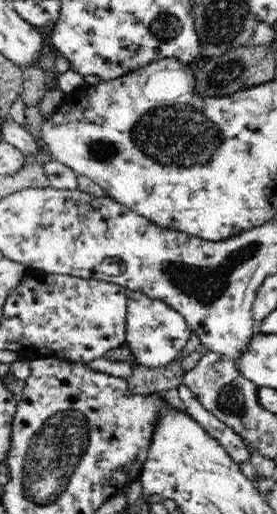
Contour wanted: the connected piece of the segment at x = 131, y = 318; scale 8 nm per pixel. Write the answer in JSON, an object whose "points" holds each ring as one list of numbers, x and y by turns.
{"points":[[129,290,126,293,126,341,135,365,164,367,176,359,176,355,188,343,191,329,181,312,170,307,165,300,150,299,145,292]]}

